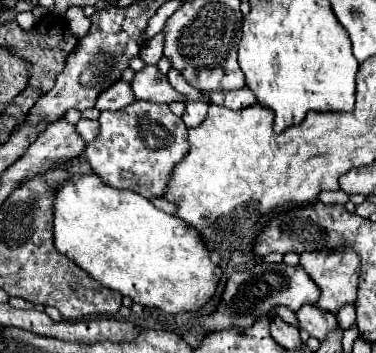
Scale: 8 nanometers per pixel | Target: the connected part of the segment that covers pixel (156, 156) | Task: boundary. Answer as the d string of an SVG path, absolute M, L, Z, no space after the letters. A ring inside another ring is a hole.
M134 101L118 111L102 111L98 121L102 127L100 135L84 149L94 173L104 183L118 189L136 191L146 199L162 197L174 165L178 165L178 161L182 161L188 153L188 129L184 121L176 117L168 105L150 101Z

